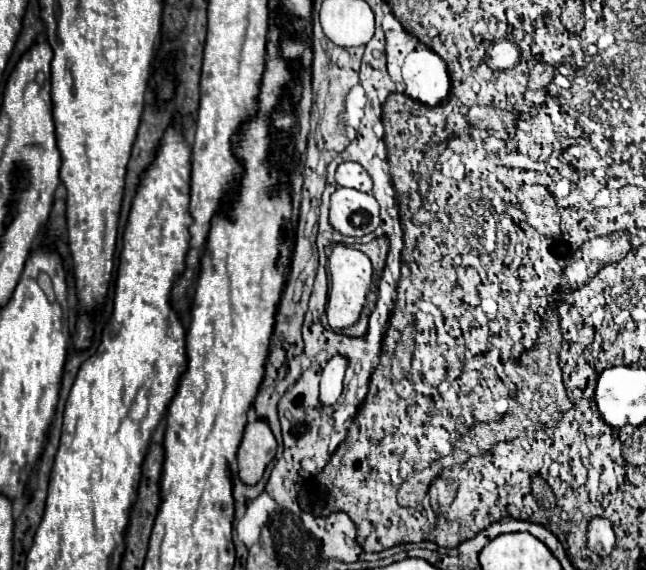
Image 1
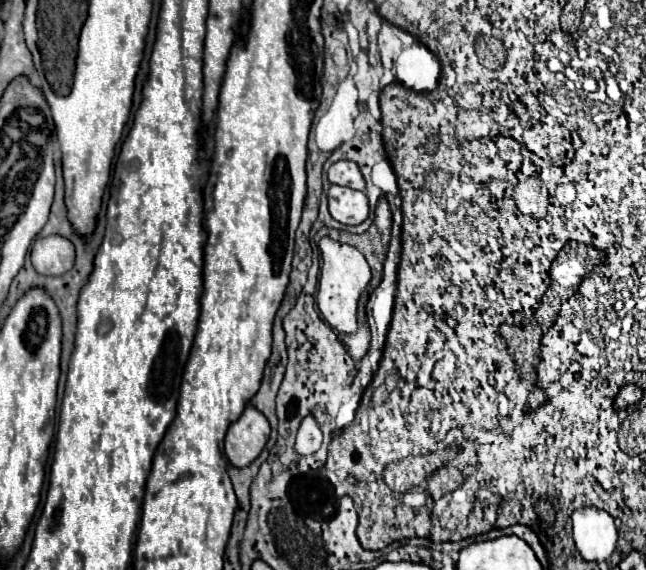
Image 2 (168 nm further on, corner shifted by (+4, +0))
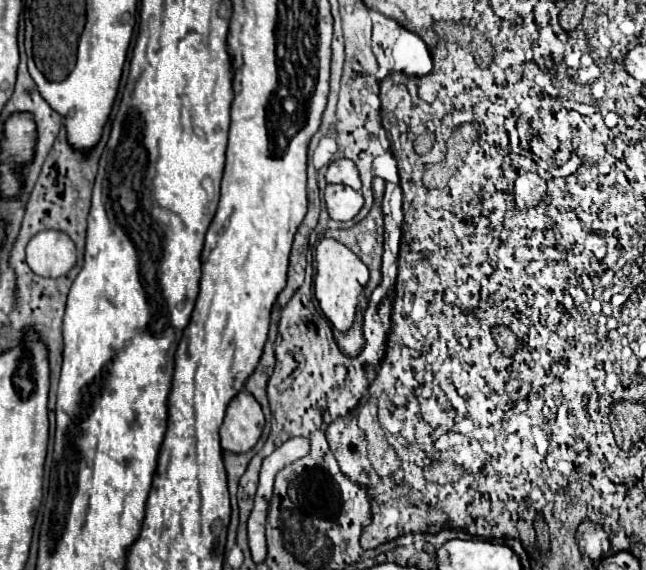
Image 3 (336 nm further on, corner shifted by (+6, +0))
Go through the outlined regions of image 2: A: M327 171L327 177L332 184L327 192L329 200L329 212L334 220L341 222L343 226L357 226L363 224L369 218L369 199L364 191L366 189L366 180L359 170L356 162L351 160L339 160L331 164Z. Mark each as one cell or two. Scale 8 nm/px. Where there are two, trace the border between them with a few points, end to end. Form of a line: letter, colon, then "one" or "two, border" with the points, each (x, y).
A: two, border (332, 185), (335, 183), (363, 191)

